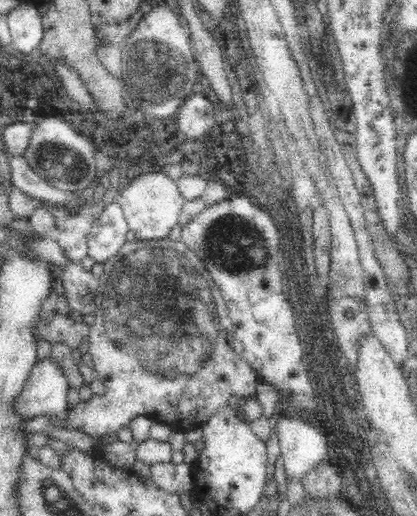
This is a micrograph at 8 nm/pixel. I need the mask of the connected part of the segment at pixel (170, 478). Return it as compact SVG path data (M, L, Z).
M152 463L149 465L152 481L170 494L181 494L194 488L192 470L185 463Z

